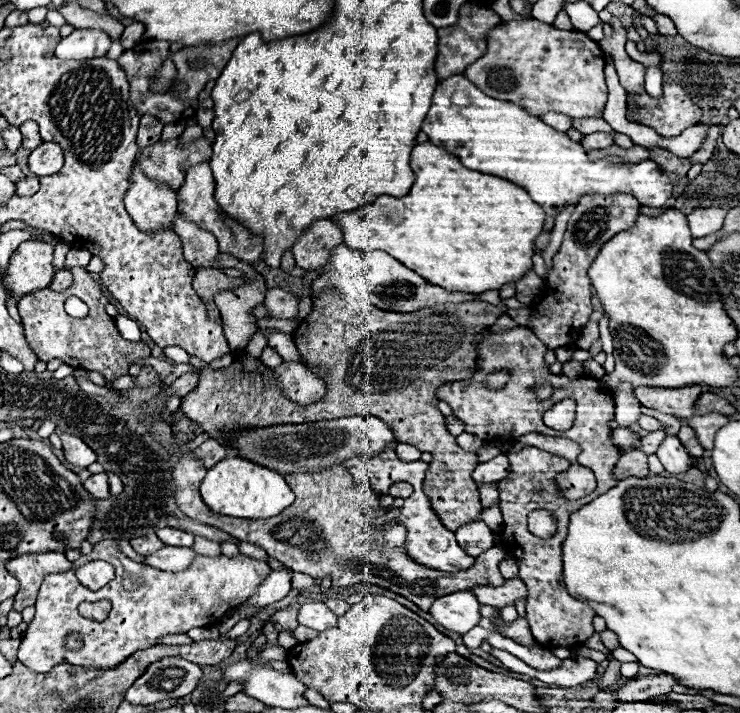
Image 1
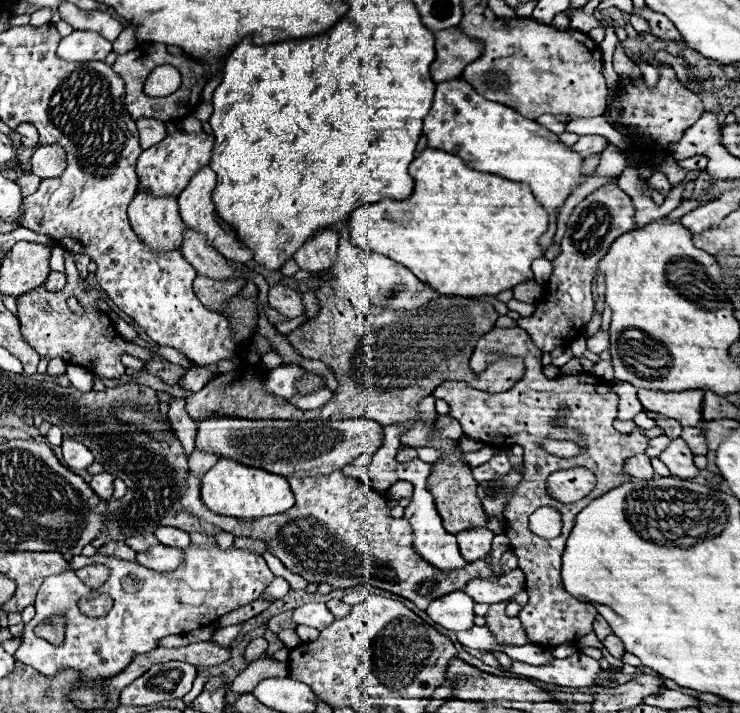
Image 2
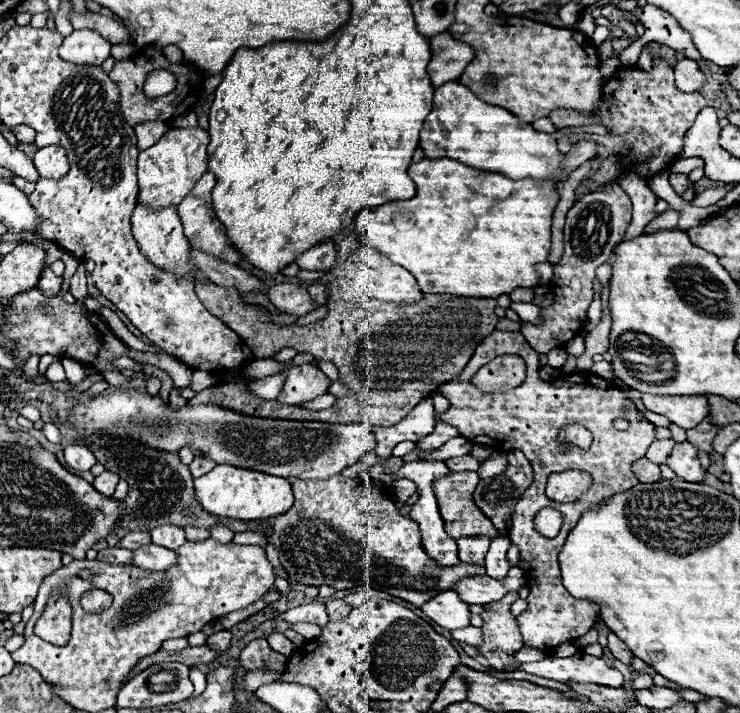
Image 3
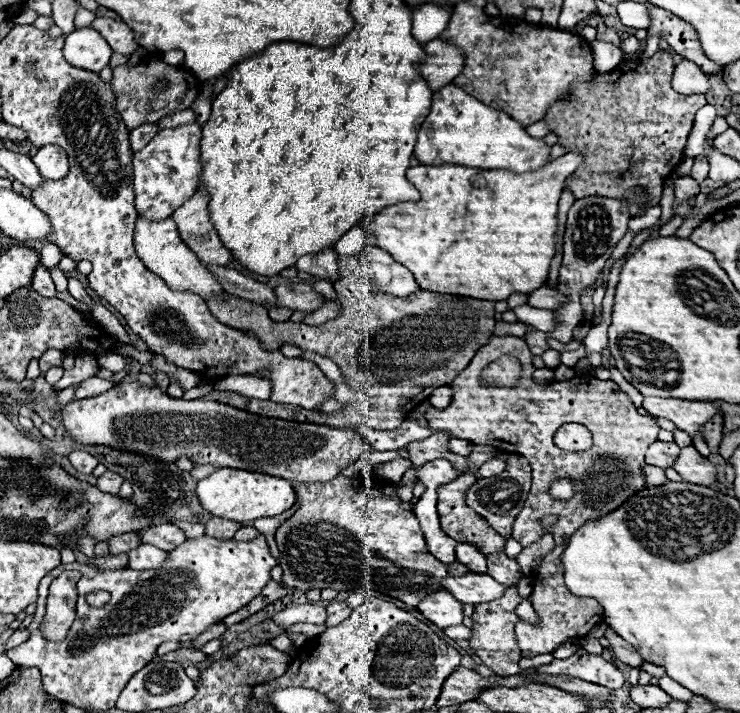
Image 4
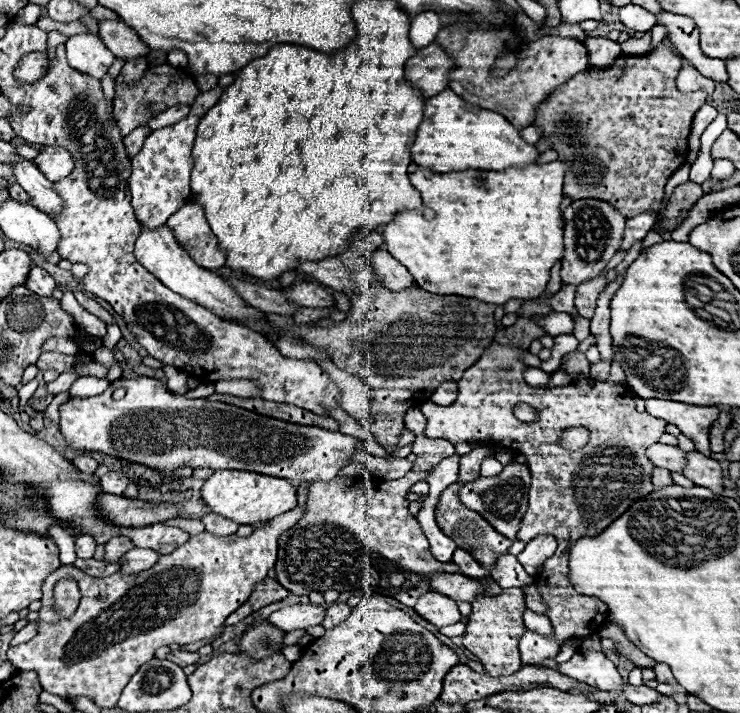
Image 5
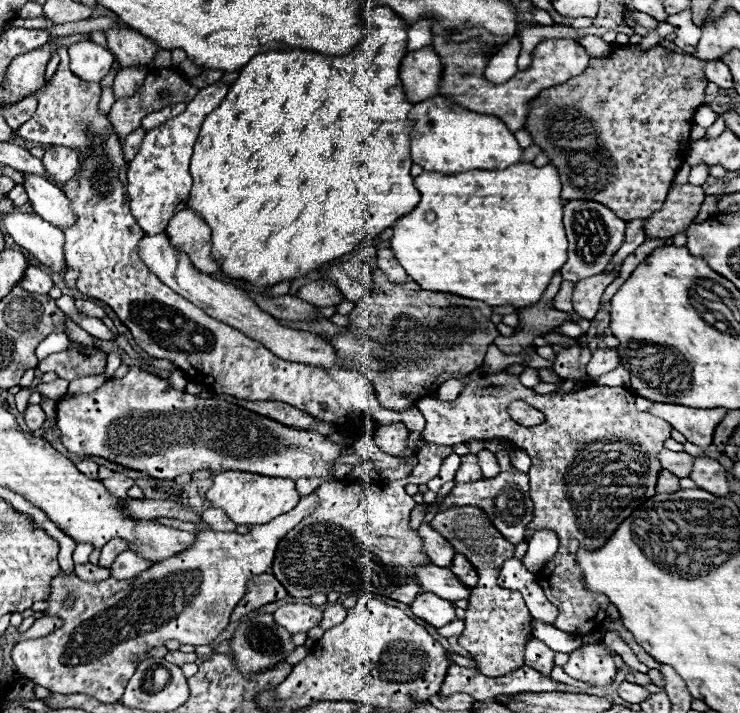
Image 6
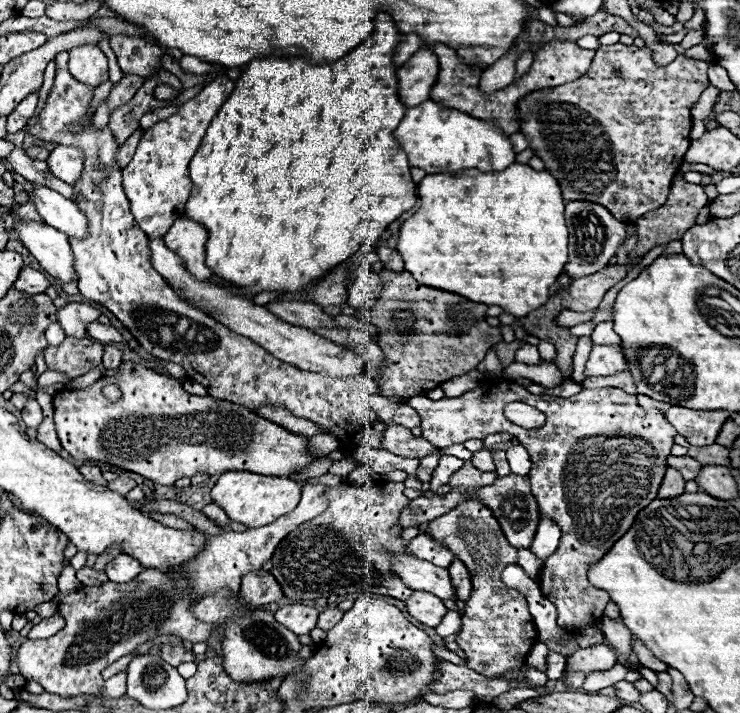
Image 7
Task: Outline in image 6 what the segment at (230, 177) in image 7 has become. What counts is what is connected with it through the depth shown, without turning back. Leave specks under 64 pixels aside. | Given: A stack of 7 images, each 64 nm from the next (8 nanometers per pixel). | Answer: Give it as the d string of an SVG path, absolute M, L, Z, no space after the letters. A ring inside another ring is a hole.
M370 6L364 12L366 18L366 38L344 56L324 56L308 50L280 50L268 52L264 56L256 56L242 70L238 80L230 86L224 102L216 110L212 110L200 126L198 140L194 144L190 174L194 178L194 186L190 190L188 208L194 208L204 222L212 228L212 256L222 260L222 272L230 278L242 278L254 286L272 286L282 280L294 280L298 276L306 276L324 264L342 258L352 252L362 240L372 234L380 234L388 226L392 226L400 216L412 212L420 202L420 192L414 188L410 176L410 132L412 120L408 118L414 104L406 98L404 86L398 78L402 56L406 54L408 44L408 24L404 18L396 18L396 12L388 6Z

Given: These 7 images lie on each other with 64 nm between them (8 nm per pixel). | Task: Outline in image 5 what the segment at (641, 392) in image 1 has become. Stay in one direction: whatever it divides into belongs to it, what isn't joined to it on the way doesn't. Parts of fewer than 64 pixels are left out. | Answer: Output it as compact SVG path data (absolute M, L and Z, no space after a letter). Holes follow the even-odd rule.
M648 398L646 400L646 412L666 420L670 424L676 424L682 434L686 434L694 444L696 450L704 456L710 456L710 444L708 444L708 428L718 418L720 408L716 406L694 406L674 400L660 400L660 398Z

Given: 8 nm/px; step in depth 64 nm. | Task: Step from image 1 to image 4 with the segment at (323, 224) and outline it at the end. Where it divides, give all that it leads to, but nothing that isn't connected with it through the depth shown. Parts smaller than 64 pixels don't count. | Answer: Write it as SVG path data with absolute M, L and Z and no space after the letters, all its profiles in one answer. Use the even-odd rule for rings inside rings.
M326 248L322 252L316 252L310 256L302 256L296 262L296 268L298 268L298 272L308 272L308 274L314 274L324 280L334 278L334 276L338 280L338 256L332 248Z

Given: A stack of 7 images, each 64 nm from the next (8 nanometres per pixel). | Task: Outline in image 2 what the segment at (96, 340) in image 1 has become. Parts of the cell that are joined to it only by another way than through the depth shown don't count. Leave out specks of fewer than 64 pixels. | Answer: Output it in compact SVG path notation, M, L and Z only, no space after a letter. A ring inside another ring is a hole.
M66 252L66 276L68 284L60 292L48 292L44 288L36 288L32 292L26 292L18 296L18 320L20 320L20 330L24 340L42 356L42 358L62 358L68 364L88 368L90 372L102 376L102 378L120 378L126 372L126 366L120 362L122 354L136 356L140 360L152 360L152 354L148 348L136 346L132 342L126 342L120 338L114 330L112 320L96 306L100 302L100 292L92 288L86 280L80 280L80 272L74 266L72 256ZM70 296L76 296L78 302L84 306L82 316L74 316L66 300Z

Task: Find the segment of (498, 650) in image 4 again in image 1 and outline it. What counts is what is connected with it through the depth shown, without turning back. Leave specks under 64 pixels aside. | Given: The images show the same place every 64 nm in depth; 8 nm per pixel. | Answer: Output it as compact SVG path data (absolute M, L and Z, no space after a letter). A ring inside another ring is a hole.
M518 618L514 622L504 622L504 620L498 620L494 622L498 628L500 628L500 634L506 636L506 638L512 638L516 640L518 644L526 644L526 646L536 646L538 642L534 640L532 632L530 632L530 626L528 626L528 620L524 618Z

